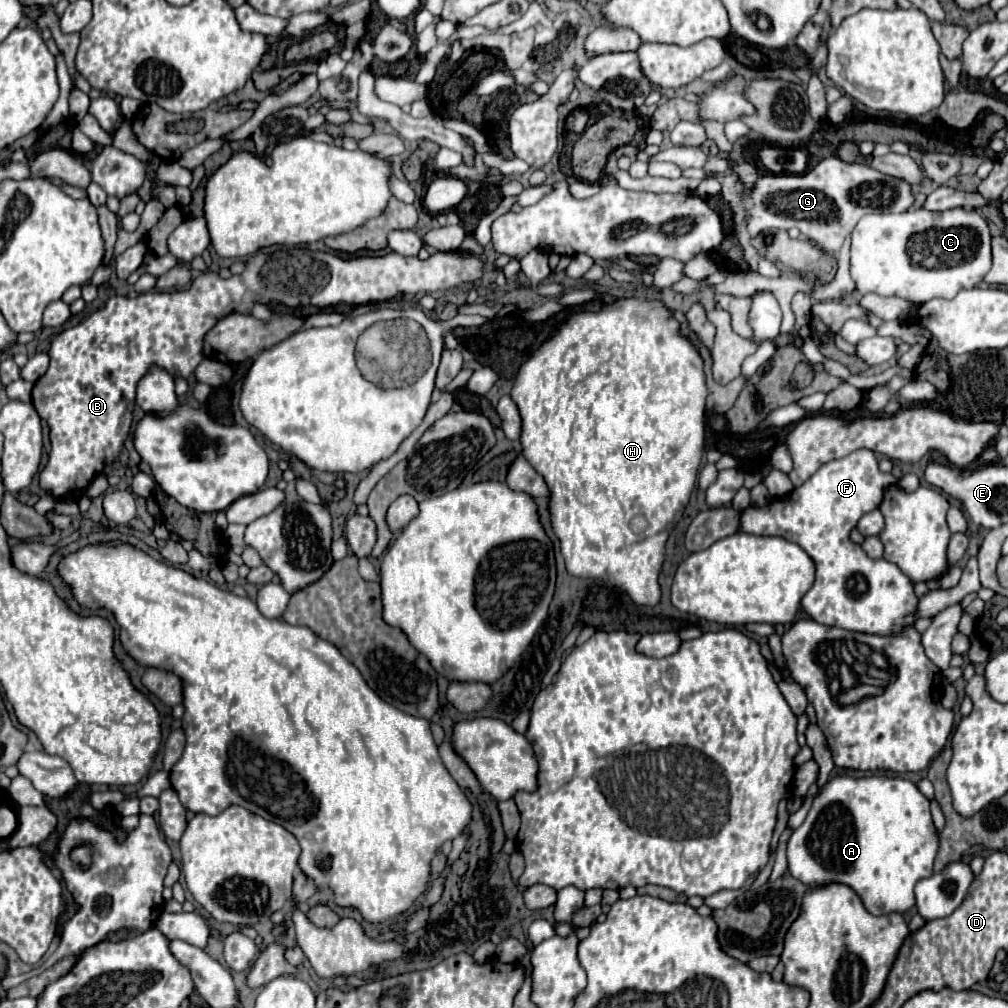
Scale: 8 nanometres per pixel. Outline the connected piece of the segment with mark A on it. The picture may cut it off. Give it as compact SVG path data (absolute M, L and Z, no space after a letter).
M837 776L827 782L823 792L813 798L813 806L805 822L791 834L787 842L787 864L793 878L811 888L827 884L845 884L863 900L865 908L875 914L907 912L915 906L913 888L921 878L933 874L933 860L939 850L939 832L929 812L929 798L905 778L887 776Z

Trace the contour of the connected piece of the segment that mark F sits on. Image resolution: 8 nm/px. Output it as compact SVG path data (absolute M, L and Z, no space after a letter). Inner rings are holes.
M855 450L845 458L831 460L823 464L803 486L795 488L783 498L773 498L767 506L749 506L741 512L741 526L739 532L749 532L757 536L781 536L789 542L799 544L815 562L815 582L811 590L803 596L801 608L817 622L827 626L837 626L855 632L867 634L897 634L895 630L901 628L907 618L915 612L917 596L913 592L913 582L891 562L887 560L873 560L865 554L859 544L851 542L851 530L857 526L859 518L865 512L879 508L881 498L885 494L885 486L897 484L893 474L883 474L877 466L877 458L871 450Z

